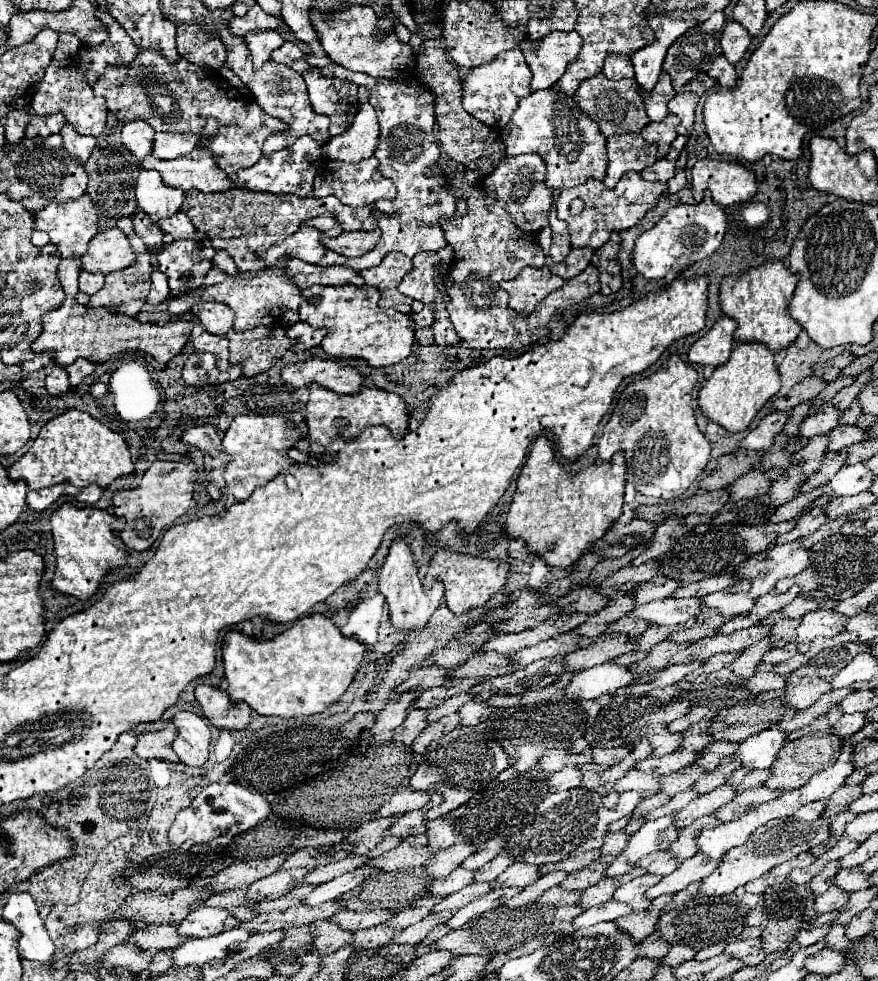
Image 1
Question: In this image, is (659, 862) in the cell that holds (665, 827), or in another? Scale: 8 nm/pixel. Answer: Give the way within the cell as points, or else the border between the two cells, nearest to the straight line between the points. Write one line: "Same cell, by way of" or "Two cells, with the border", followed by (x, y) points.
Two cells, with the border (636, 868), (636, 866), (639, 864), (639, 861), (643, 857), (646, 857), (647, 855), (662, 850), (668, 850)

